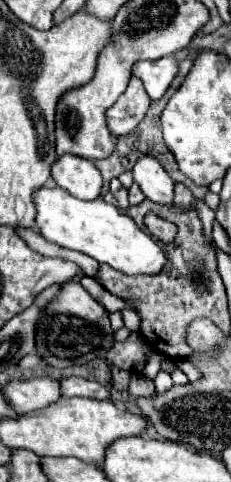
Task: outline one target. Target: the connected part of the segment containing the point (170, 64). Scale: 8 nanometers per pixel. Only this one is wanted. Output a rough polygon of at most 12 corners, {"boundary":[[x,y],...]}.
{"boundary":[[174,56],[142,60],[132,76],[152,100],[162,98],[178,72]]}

